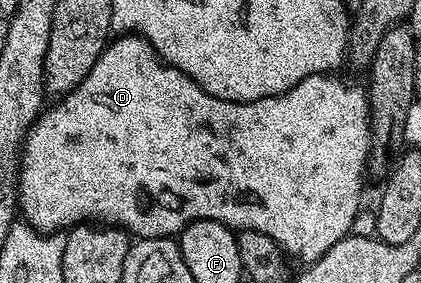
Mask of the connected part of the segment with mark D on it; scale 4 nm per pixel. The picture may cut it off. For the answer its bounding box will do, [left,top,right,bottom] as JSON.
[16,34,372,265]

